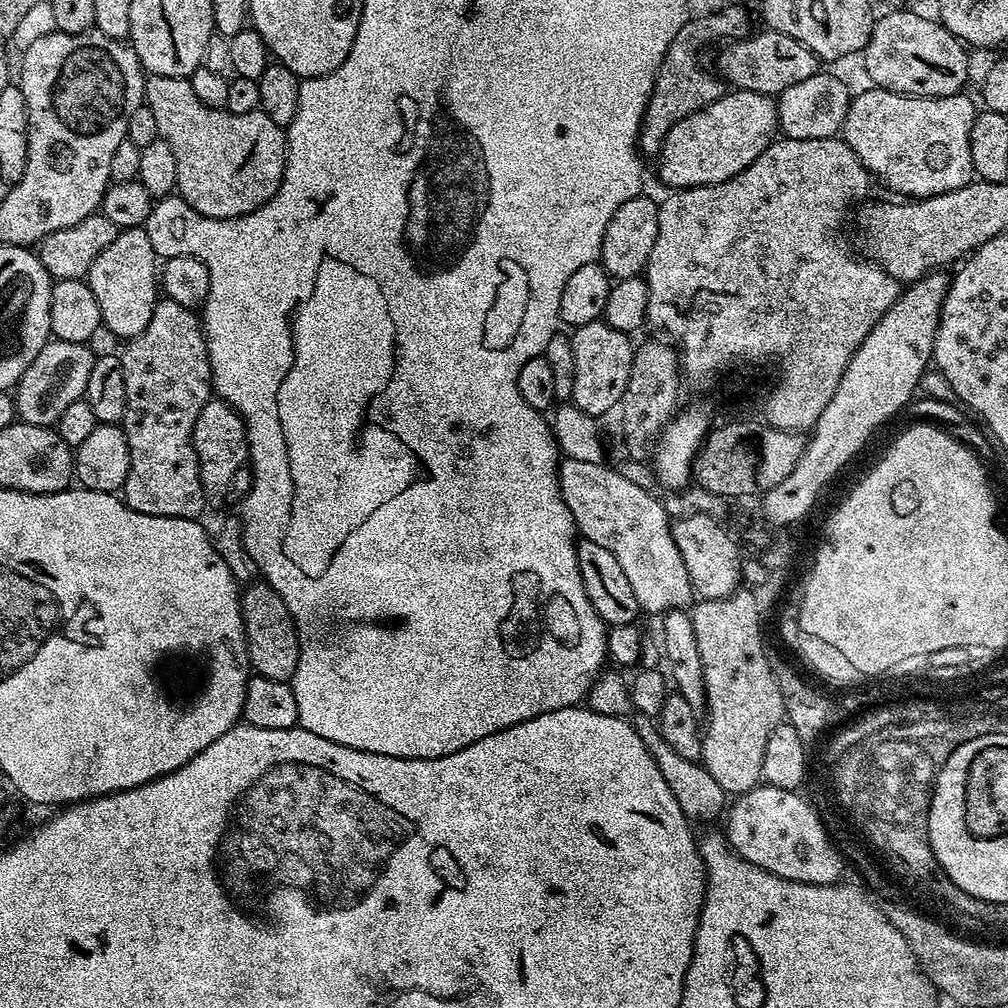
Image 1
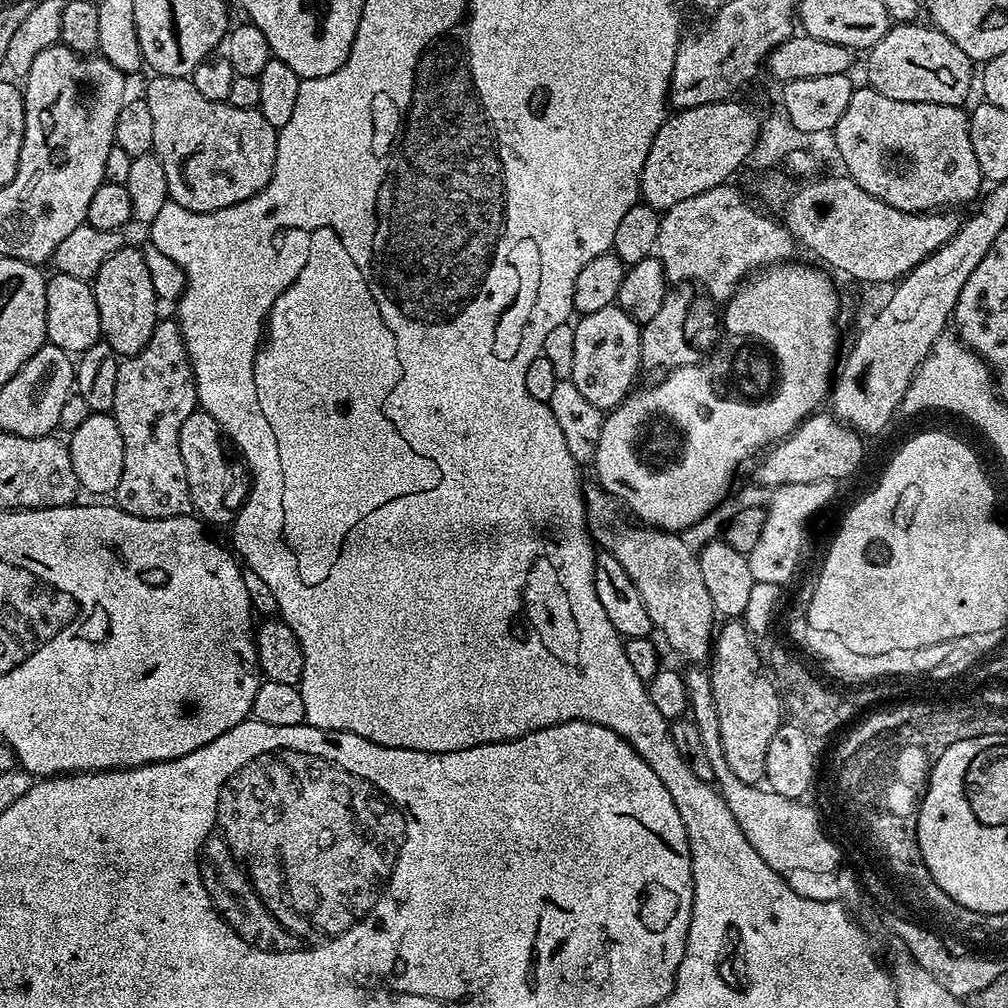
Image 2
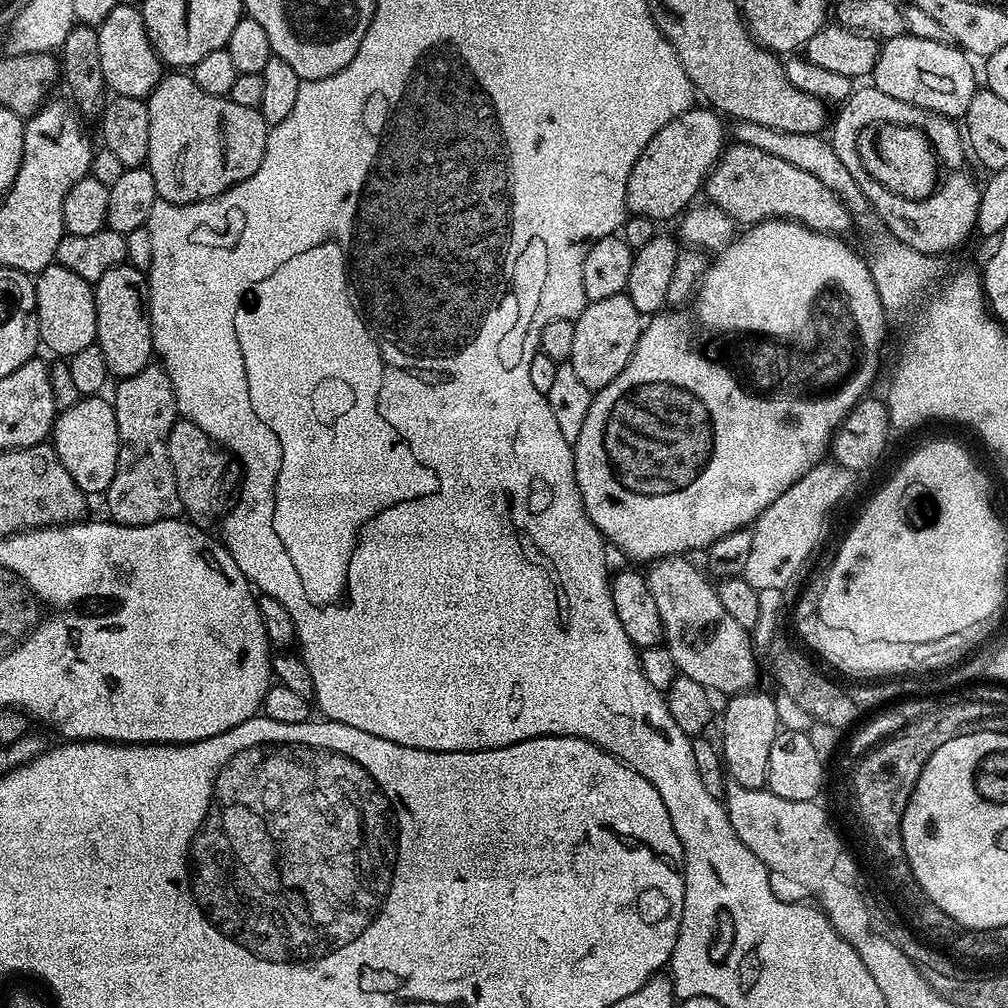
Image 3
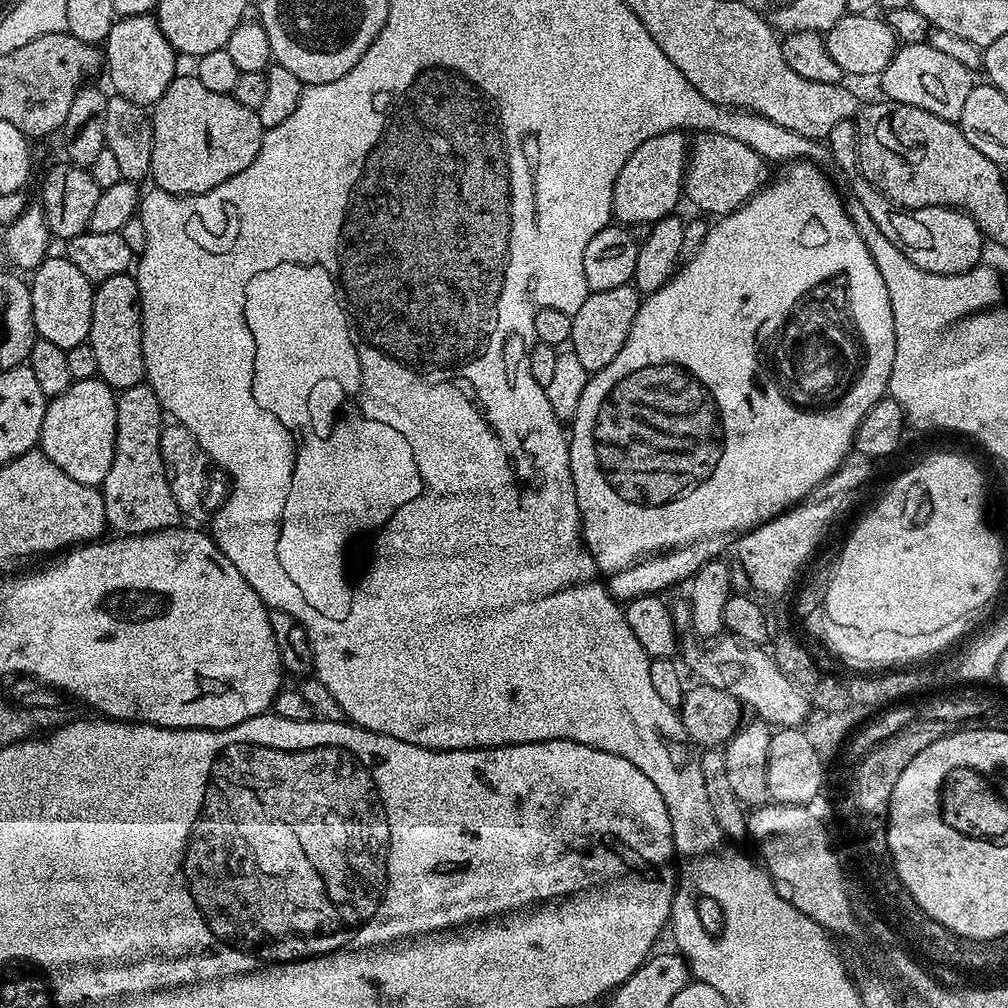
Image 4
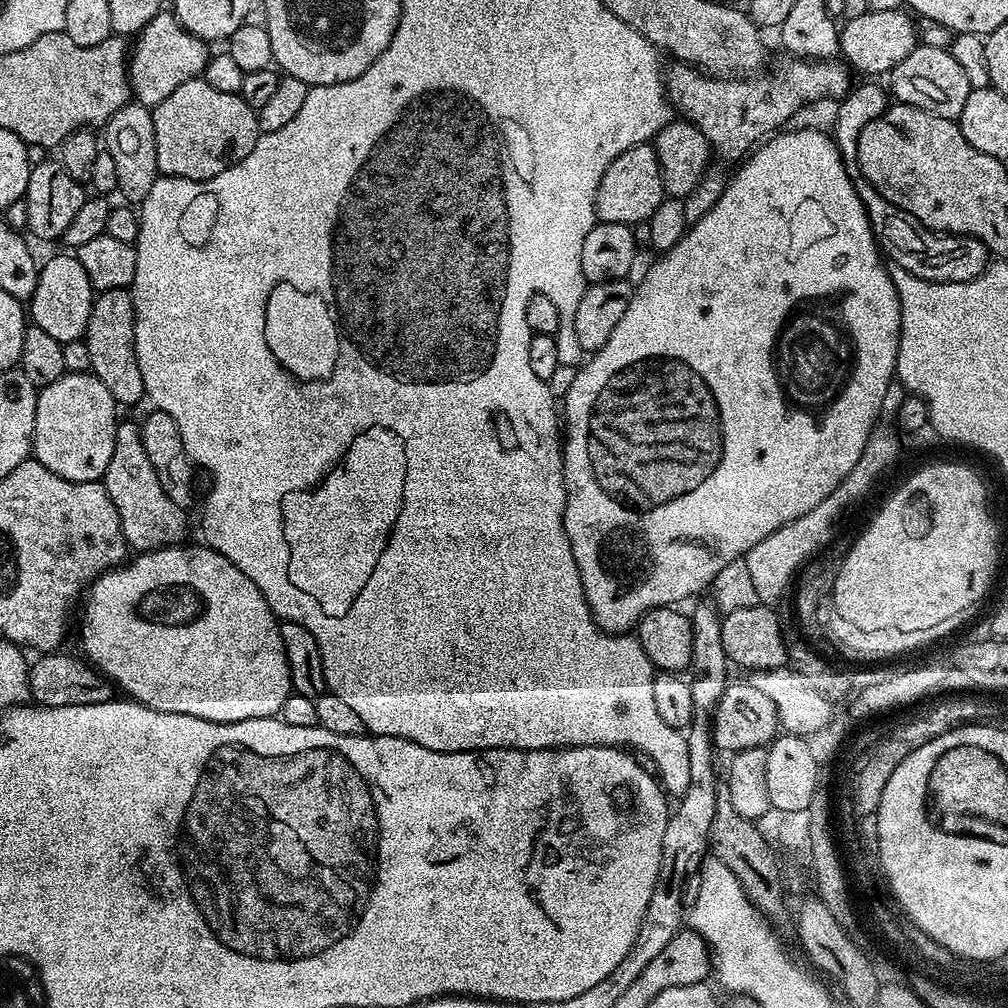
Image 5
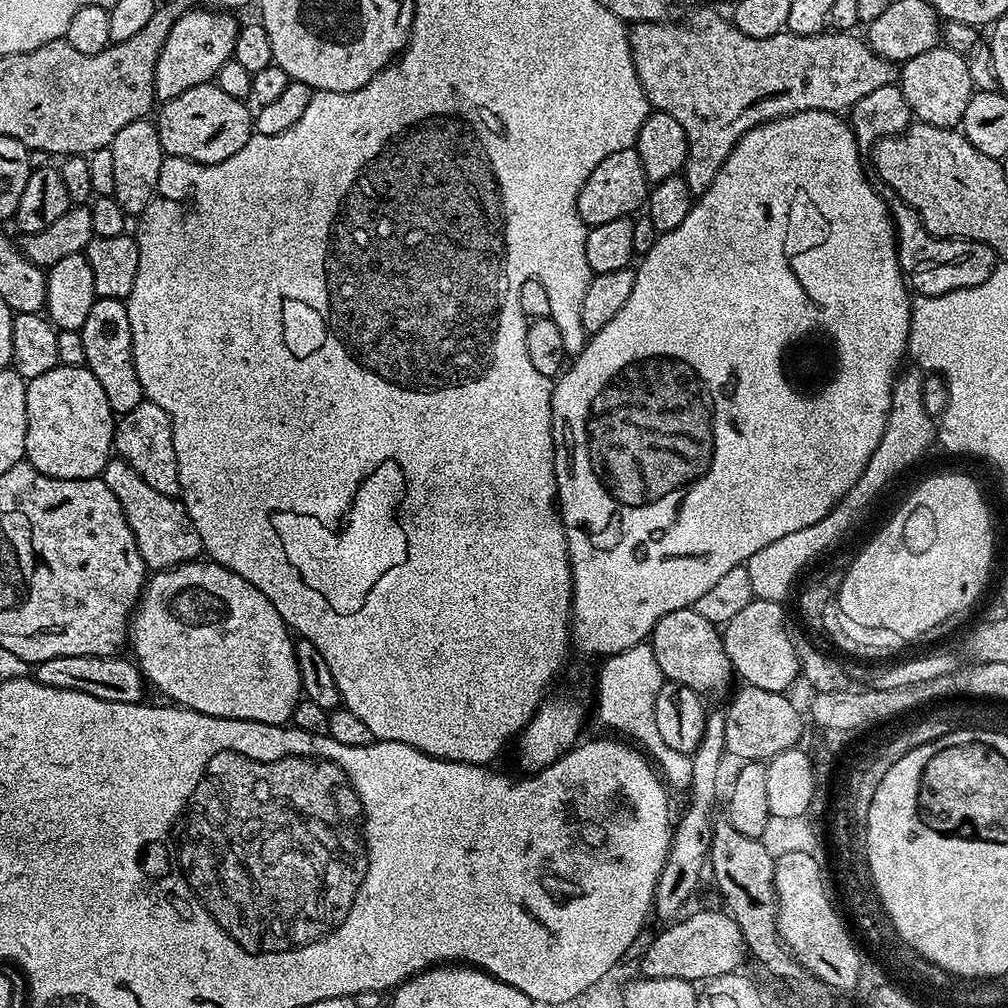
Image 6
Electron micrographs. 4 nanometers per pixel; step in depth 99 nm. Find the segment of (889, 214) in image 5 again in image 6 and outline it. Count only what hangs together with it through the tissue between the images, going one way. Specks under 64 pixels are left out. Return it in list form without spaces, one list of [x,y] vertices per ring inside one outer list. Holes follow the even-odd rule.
[[[884,188],[882,195],[884,203],[888,205],[888,213],[892,216],[892,227],[896,230],[896,257],[900,259],[900,271],[903,272],[904,279],[913,293],[921,296],[937,296],[978,286],[978,282],[986,282],[986,278],[990,278],[998,263],[998,257],[992,253],[990,246],[973,240],[941,240],[938,236],[932,236],[922,226],[916,211],[906,202],[902,202],[902,198],[894,194],[894,190]]]

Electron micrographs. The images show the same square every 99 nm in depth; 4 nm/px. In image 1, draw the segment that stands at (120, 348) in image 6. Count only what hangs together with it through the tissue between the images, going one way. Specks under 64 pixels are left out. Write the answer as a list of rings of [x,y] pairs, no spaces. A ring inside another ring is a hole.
[[[143,226],[120,229],[118,238],[94,258],[86,279],[90,290],[94,290],[94,298],[98,298],[105,329],[109,328],[116,336],[131,338],[150,326],[150,314],[154,314],[158,303],[158,257]]]

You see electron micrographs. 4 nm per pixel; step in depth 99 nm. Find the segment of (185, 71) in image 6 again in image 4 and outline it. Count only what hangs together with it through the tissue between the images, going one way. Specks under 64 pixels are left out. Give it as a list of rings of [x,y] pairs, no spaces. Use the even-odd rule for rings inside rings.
[[[152,14],[147,16],[126,16],[117,19],[102,45],[102,60],[106,65],[106,72],[108,68],[108,80],[112,83],[111,91],[115,95],[141,106],[156,104],[158,98],[162,98],[166,86],[170,86],[170,82],[178,74],[178,68],[176,68],[178,53],[175,48],[172,48],[166,34],[160,29],[160,24],[156,21],[155,15]]]

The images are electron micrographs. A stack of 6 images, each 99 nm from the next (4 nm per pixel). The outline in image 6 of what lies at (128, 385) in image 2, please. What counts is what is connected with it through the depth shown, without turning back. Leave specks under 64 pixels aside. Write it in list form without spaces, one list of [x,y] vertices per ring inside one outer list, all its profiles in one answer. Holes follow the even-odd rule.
[[[119,458],[109,459],[102,478],[106,486],[114,490],[114,498],[118,498],[130,522],[130,530],[134,534],[138,554],[142,554],[144,559],[145,569],[163,572],[165,568],[176,568],[180,564],[191,564],[201,559],[204,547],[198,538],[198,530],[194,530],[190,514],[177,497],[158,494],[150,482],[143,480],[125,460]]]

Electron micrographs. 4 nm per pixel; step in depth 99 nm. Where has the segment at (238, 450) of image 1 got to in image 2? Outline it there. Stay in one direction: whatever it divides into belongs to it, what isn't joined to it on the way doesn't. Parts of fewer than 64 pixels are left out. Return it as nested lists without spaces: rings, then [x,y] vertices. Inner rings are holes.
[[[203,410],[192,412],[190,418],[182,422],[178,450],[182,450],[182,463],[186,466],[186,482],[190,486],[192,507],[195,515],[209,525],[229,519],[228,508],[224,505],[224,499],[228,496],[228,456],[224,453],[223,443],[225,441],[218,422],[214,422],[214,418],[210,418],[210,414]]]

